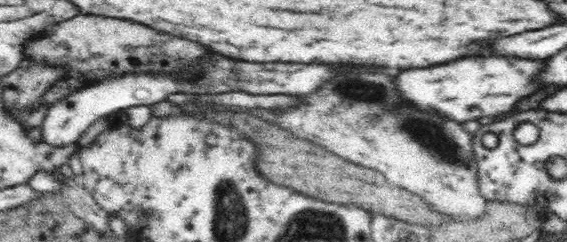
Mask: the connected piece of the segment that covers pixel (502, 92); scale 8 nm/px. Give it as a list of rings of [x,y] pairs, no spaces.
[[[463,58],[433,68],[417,68],[411,72],[401,72],[397,76],[397,88],[403,96],[421,110],[433,110],[449,120],[467,122],[485,116],[497,116],[509,112],[515,104],[533,92],[539,86],[539,74],[543,70],[543,60],[525,60],[525,58]]]

